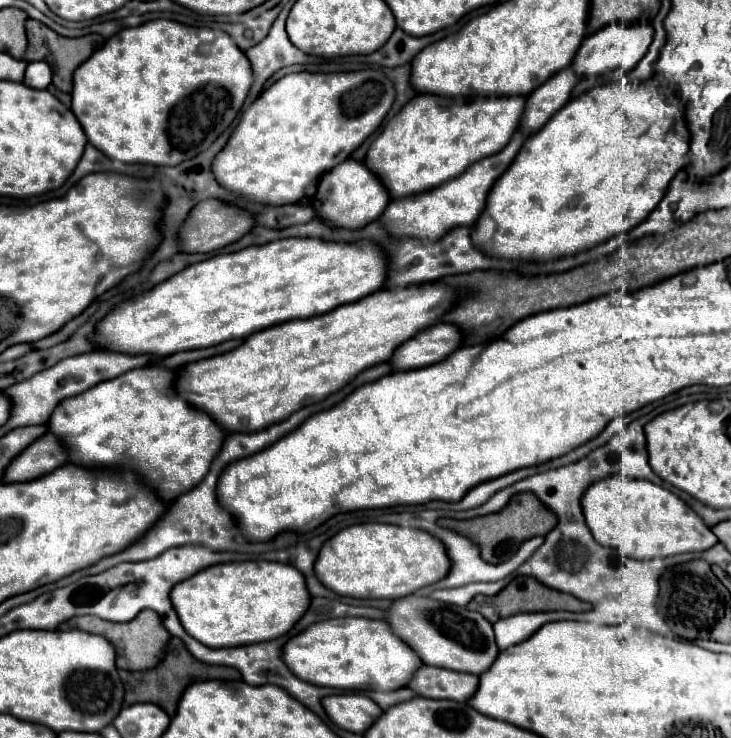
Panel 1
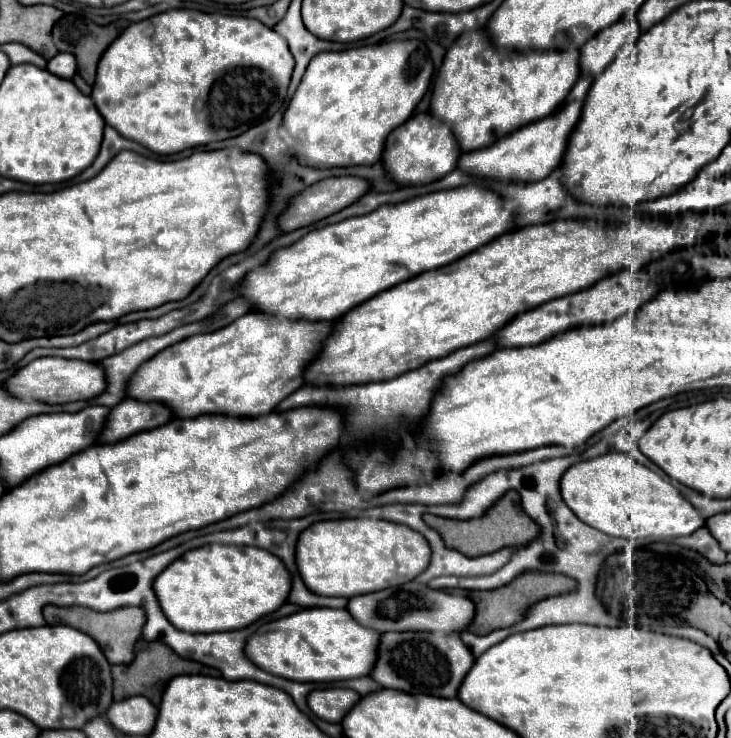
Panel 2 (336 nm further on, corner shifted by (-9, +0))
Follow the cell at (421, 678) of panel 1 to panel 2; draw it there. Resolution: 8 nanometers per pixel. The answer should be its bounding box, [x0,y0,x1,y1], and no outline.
[369,631,475,697]

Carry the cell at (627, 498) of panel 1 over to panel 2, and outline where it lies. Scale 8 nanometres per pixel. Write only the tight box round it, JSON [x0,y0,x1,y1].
[561,451,705,541]

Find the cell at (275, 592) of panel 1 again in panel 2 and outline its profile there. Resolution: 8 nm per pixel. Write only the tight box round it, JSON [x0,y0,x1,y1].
[153,545,291,633]

